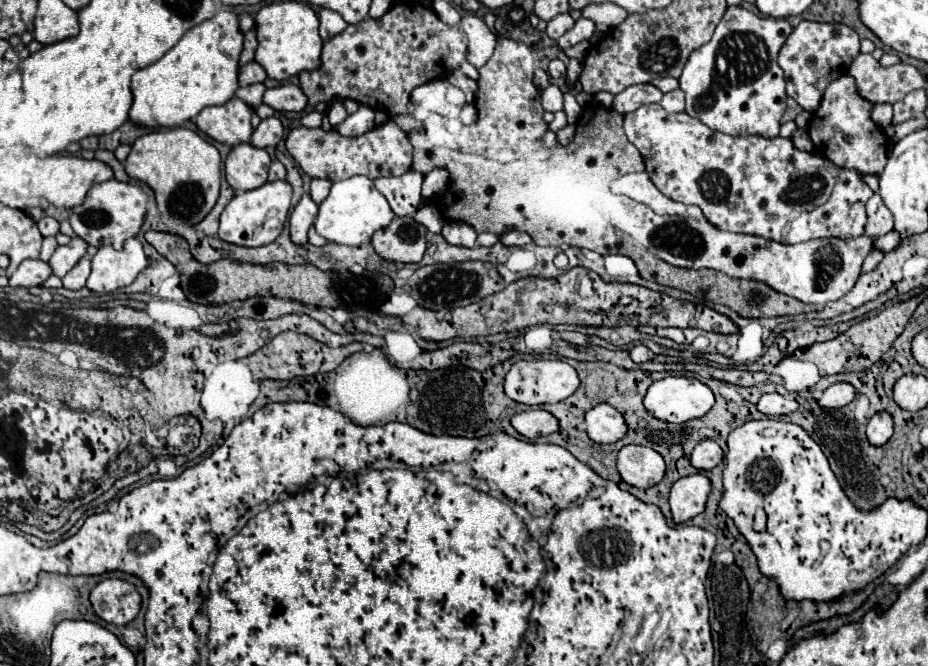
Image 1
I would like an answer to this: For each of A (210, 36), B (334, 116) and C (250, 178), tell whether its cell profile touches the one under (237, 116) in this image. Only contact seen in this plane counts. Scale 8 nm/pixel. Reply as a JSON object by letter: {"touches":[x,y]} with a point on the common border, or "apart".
{"A":{"touches":[213,105]},"B":"apart","C":{"touches":[240,143]}}

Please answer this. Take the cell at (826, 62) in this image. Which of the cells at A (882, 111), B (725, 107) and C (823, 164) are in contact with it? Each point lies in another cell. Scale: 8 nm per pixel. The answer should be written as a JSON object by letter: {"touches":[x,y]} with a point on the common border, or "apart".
{"A":"apart","B":{"touches":[779,64]},"C":"apart"}

